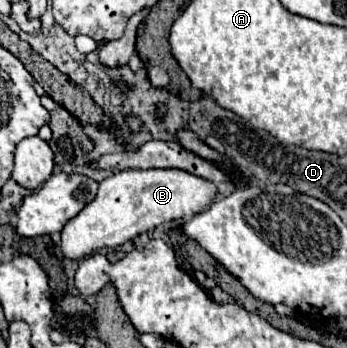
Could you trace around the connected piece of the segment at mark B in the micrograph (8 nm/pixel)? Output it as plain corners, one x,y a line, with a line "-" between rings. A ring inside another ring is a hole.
149,168
123,170
99,184
99,192
75,218
71,218
63,232
59,250
67,258
83,258
101,248
115,248
157,226
169,226
175,220
189,220
191,216
209,208
219,190
213,182
177,168

